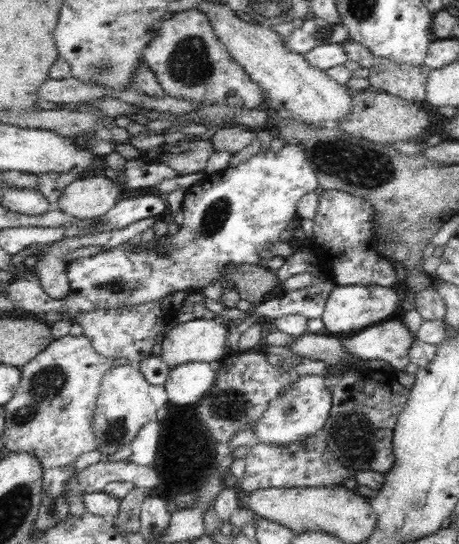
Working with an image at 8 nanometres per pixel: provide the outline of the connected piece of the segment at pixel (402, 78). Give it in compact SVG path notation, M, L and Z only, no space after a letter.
M352 40L344 41L343 47L347 60L358 62L362 68L368 68L370 91L382 92L391 96L418 103L426 98L426 84L432 68L397 64L389 58L375 56L371 50Z

